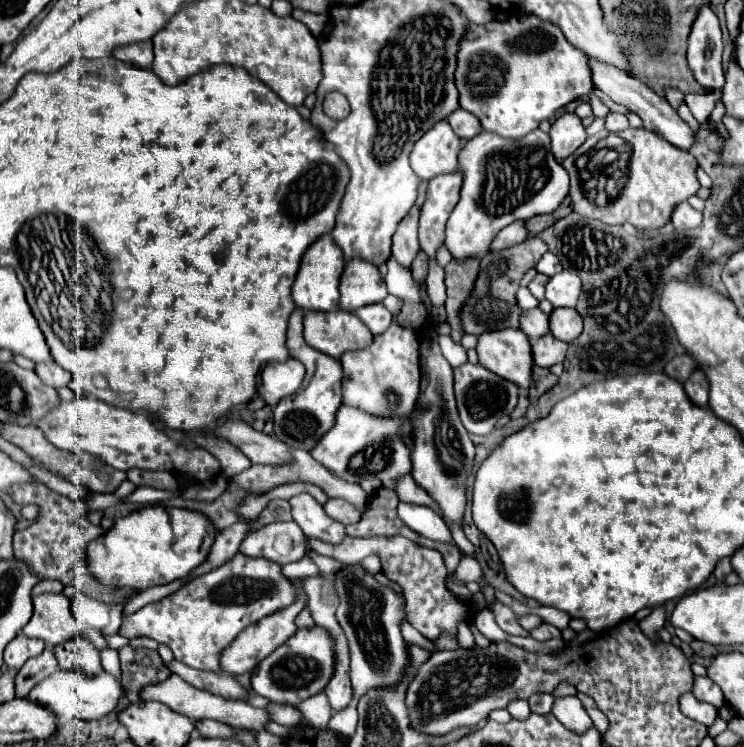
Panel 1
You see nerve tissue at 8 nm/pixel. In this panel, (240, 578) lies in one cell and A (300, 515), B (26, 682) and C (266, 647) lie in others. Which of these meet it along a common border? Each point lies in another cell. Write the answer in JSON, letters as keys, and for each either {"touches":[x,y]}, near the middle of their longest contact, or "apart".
{"A":"apart","B":"apart","C":{"touches":[255,622]}}

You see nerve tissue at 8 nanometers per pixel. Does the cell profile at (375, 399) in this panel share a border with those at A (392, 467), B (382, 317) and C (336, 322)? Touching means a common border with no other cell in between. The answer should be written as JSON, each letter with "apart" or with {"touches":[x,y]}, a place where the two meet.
{"A":{"touches":[371,412]},"B":{"touches":[384,331]},"C":{"touches":[356,349]}}

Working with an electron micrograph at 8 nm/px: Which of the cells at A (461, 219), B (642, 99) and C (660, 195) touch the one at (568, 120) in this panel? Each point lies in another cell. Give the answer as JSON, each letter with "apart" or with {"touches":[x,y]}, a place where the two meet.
{"A":{"touches":[551,149]},"B":"apart","C":{"touches":[575,150]}}

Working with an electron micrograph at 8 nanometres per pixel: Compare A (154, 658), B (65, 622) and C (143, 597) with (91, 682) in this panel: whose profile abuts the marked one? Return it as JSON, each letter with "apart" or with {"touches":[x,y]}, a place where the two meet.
{"A":{"touches":[122,686]},"B":"apart","C":"apart"}

